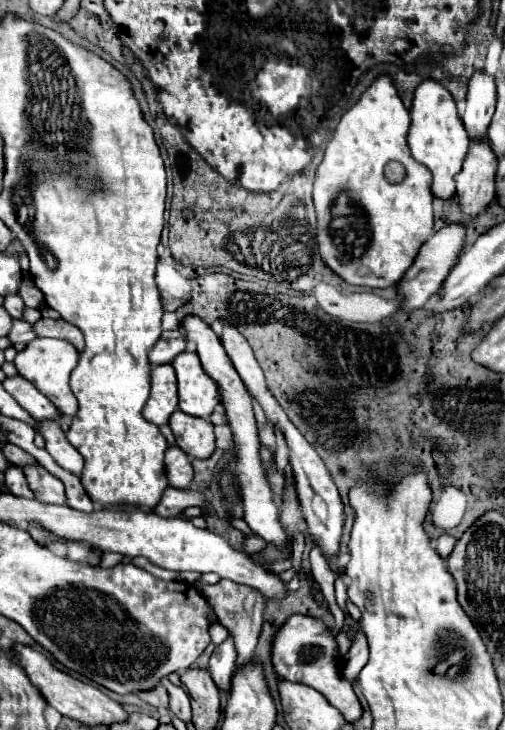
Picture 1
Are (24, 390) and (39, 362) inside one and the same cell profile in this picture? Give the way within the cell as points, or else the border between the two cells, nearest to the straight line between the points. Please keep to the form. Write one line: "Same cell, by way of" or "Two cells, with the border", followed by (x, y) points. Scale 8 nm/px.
Two cells, with the border (18, 375), (31, 381), (40, 390), (40, 393), (45, 395), (45, 398), (51, 399), (52, 403), (59, 407), (59, 410)

